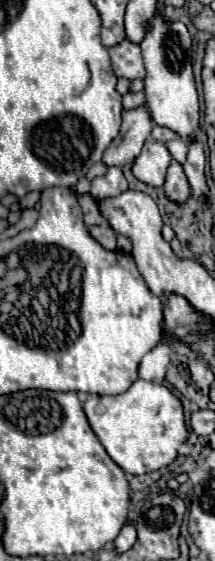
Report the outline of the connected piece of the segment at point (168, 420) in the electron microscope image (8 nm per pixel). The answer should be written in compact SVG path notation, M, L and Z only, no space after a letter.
M138 379L122 395L90 395L84 403L84 413L106 453L130 475L152 473L174 463L180 445L190 435L182 401L168 387L154 381Z

